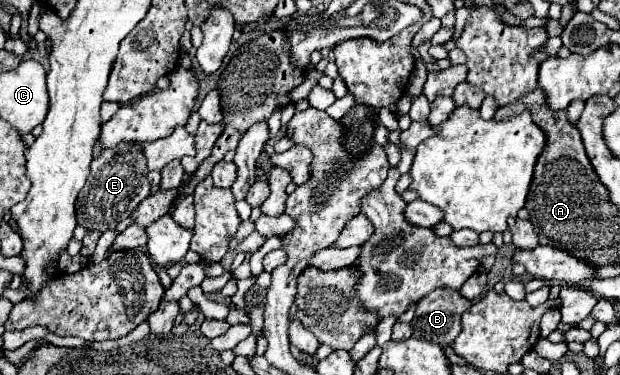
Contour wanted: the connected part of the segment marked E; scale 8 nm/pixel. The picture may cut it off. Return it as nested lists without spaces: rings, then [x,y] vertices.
[[[119,144],[117,150],[105,148],[93,158],[91,162],[91,174],[81,188],[75,210],[77,210],[77,224],[87,230],[113,230],[117,224],[125,218],[129,218],[141,200],[145,200],[151,194],[151,184],[147,180],[149,168],[147,160],[143,156],[141,144]]]

